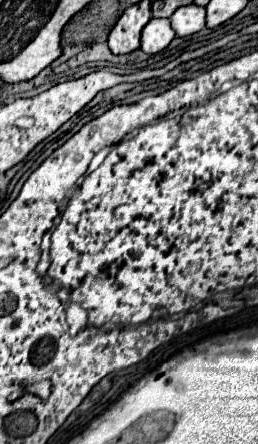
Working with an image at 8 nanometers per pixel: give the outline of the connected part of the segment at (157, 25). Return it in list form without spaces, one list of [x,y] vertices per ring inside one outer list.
[[[151,18],[149,24],[143,28],[141,50],[147,52],[147,54],[157,54],[173,38],[175,38],[175,32],[171,28],[171,20],[169,18]]]

